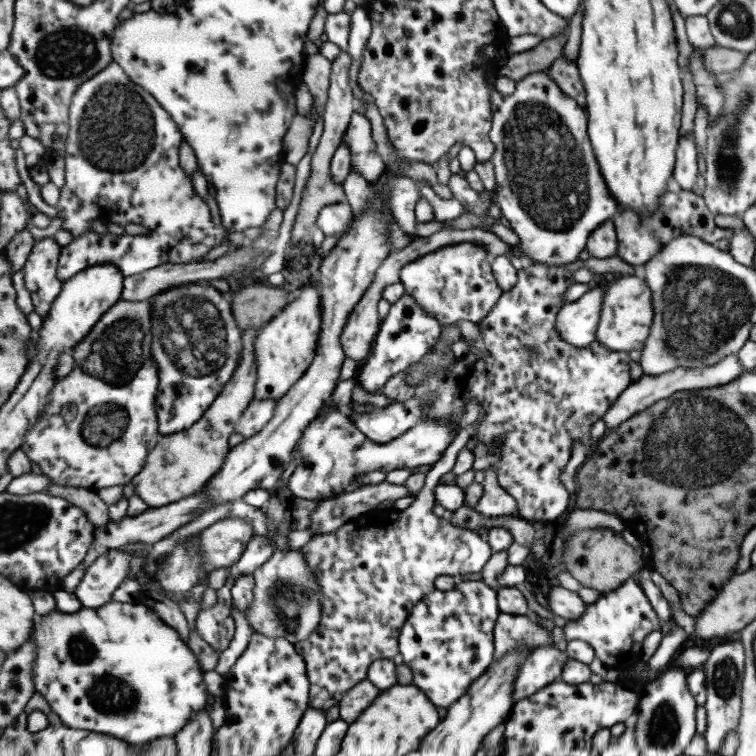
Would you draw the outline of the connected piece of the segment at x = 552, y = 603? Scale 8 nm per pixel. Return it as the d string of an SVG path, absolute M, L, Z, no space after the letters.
M559 585L550 588L545 601L553 614L561 616L565 620L577 620L589 609L587 602L580 598L577 592L571 592Z

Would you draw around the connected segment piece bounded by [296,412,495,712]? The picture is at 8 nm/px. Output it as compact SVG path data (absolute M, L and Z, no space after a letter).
M481 412L477 419L477 427L464 425L459 434L446 450L446 454L432 468L426 470L425 487L416 496L410 507L398 510L395 507L377 507L359 516L357 520L345 524L331 534L315 536L303 548L309 564L314 568L320 580L323 604L322 621L318 629L307 640L296 643L299 654L306 658L307 674L310 675L310 706L329 710L337 706L347 692L368 678L369 668L379 659L395 658L400 653L400 636L402 628L414 608L431 594L438 576L454 576L489 571L489 560L494 550L488 540L483 540L475 530L457 528L445 517L435 516L435 486L440 479L453 470L457 464L457 456L476 436L478 427L484 418Z

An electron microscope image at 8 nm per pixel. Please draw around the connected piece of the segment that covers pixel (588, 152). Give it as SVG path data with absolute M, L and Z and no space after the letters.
M550 68L528 74L516 83L514 92L506 96L499 94L495 88L497 75L493 70L488 71L494 103L490 137L496 146L491 162L495 170L497 187L494 193L501 220L519 236L517 246L533 265L561 267L575 262L587 248L591 234L621 211L620 202L603 176L588 133L590 116L580 102L566 94L558 82L550 77Z

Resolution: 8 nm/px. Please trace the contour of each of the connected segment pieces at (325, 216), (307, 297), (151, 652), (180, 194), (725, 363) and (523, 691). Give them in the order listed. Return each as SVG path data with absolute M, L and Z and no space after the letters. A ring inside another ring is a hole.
M339 201L328 204L321 210L317 226L324 232L325 236L335 236L337 240L350 229L350 224L354 221L354 210L350 203Z
M306 286L283 311L260 329L256 338L256 359L259 368L255 398L258 401L282 399L308 371L318 353L323 319L320 289Z
M138 600L130 604L112 601L95 610L80 608L73 613L57 610L38 616L35 623L37 623L37 626L31 639L36 642L36 652L38 652L37 664L34 666L36 692L40 692L47 699L47 702L50 702L53 712L56 712L69 728L112 735L131 745L142 744L147 748L151 742L158 741L159 738L171 738L171 736L176 738L176 734L190 724L190 718L194 717L195 713L204 708L209 711L212 695L203 682L204 670L201 668L197 655L191 650L188 643L183 641L175 628L167 625L153 610L141 604Z
M111 61L109 66L103 69L101 73L96 74L91 80L79 85L70 106L70 124L70 136L68 145L66 146L65 158L65 184L60 188L60 197L55 207L58 211L57 216L63 220L63 224L60 228L69 231L72 235L72 240L68 245L63 247L60 256L58 269L59 280L65 282L76 274L79 274L82 270L89 268L89 266L104 263L113 263L119 267L126 276L135 276L158 268L163 264L191 264L201 262L203 255L207 254L211 248L217 248L217 246L221 244L221 240L228 234L227 230L221 229L221 227L215 227L215 224L213 224L213 216L211 216L211 208L197 195L195 188L193 188L191 176L182 167L180 153L183 134L179 132L179 126L173 122L173 118L169 116L169 112L163 110L163 106L153 98L153 94L149 94L149 92L147 92L145 88L141 88L139 84L131 82L131 78L125 74L125 70L121 68L118 62ZM93 222L102 222L105 224L112 222L121 227L129 226L129 224L140 224L147 228L149 235L101 234L91 231L91 224L93 224Z
M730 354L717 364L704 366L704 368L695 368L687 370L679 367L673 372L662 374L661 376L643 376L639 380L633 381L622 393L621 396L613 403L609 410L602 416L606 425L606 433L619 428L627 422L632 416L647 410L660 400L669 398L672 394L682 390L708 389L711 387L721 386L732 381L736 376L743 372L741 362L738 362L736 354Z
M554 645L536 648L520 668L514 690L514 704L560 680L570 659L566 651Z

